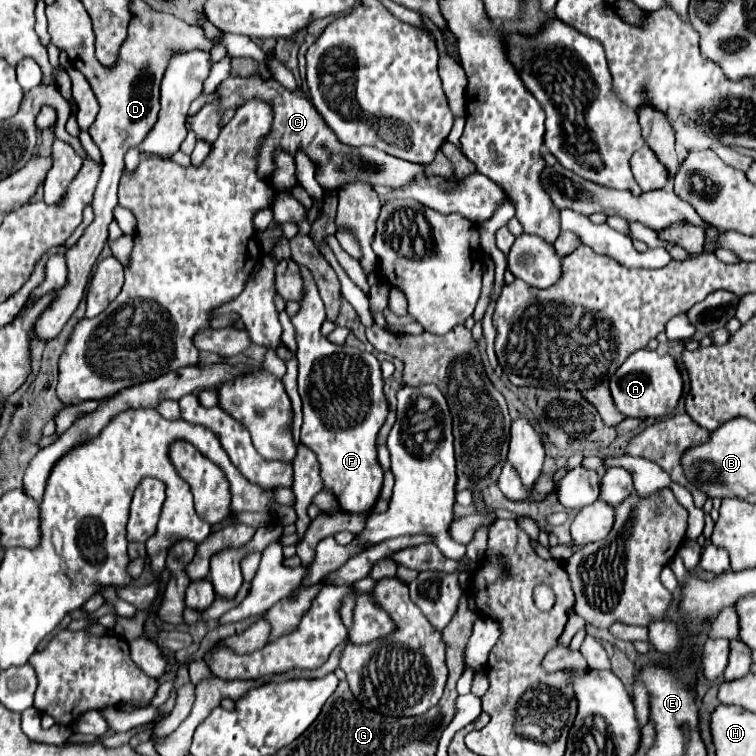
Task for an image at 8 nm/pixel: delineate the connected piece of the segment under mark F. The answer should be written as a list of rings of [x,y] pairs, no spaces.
[[[302,267],[302,275],[306,279],[306,297],[302,299],[300,313],[292,317],[292,325],[296,327],[296,339],[298,339],[298,353],[296,353],[298,367],[300,367],[298,391],[300,391],[302,407],[304,407],[300,443],[316,453],[324,489],[328,489],[336,497],[340,509],[344,513],[370,513],[380,495],[382,473],[384,473],[376,455],[376,435],[388,413],[388,403],[382,391],[384,381],[382,381],[380,363],[372,353],[348,347],[348,345],[334,345],[322,335],[320,325],[326,319],[324,303],[318,295],[312,273],[306,267]]]

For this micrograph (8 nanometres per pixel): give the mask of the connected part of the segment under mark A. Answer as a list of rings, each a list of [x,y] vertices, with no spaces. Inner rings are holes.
[[[642,349],[642,351],[632,353],[622,363],[618,373],[614,373],[614,377],[610,379],[610,389],[612,389],[616,407],[622,409],[626,417],[658,419],[674,411],[674,407],[678,405],[682,397],[684,383],[682,383],[682,375],[676,365],[676,359],[672,355],[658,355],[656,351]]]

